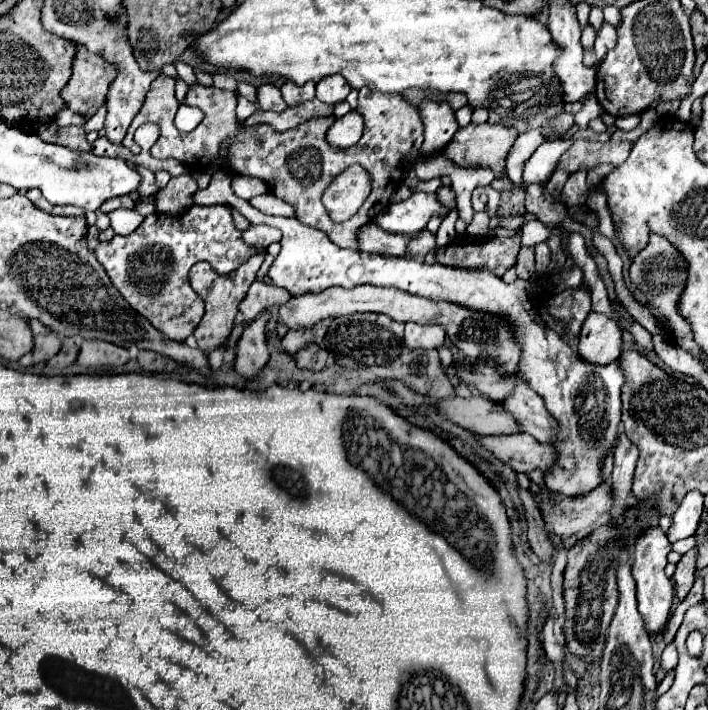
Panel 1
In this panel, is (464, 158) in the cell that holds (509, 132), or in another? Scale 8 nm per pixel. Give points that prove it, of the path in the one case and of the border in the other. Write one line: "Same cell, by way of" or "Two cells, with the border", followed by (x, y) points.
Same cell, by way of (487, 147)

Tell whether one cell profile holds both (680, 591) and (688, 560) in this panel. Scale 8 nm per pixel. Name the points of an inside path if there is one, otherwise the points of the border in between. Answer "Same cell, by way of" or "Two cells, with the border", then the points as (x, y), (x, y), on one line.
Same cell, by way of (685, 587)

